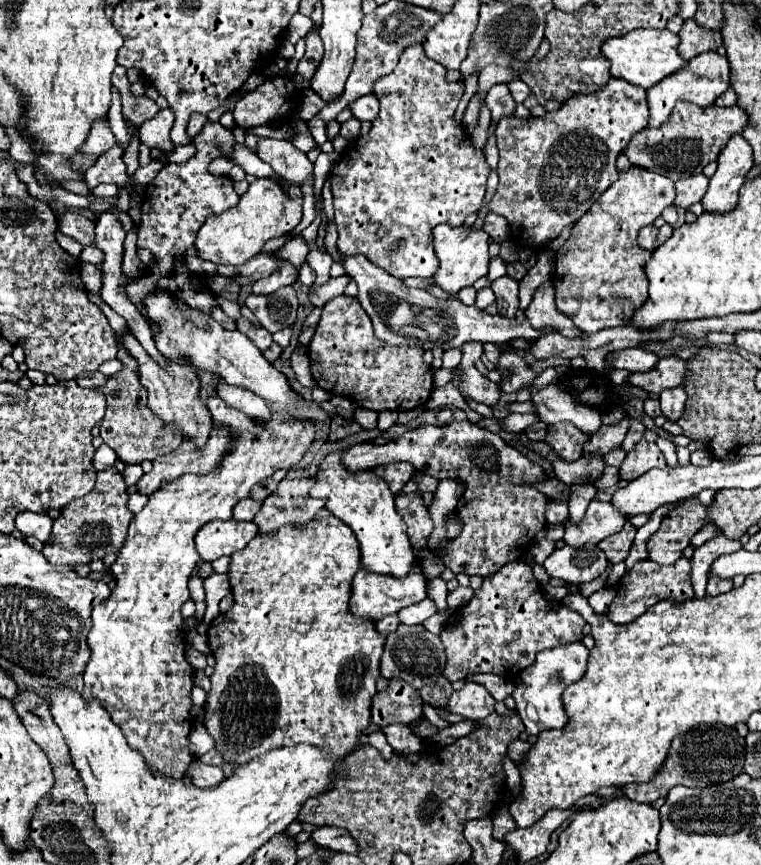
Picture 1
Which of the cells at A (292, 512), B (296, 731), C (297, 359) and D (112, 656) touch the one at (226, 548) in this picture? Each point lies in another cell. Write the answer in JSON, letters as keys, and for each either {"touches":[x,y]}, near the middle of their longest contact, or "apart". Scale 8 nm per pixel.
{"A":{"touches":[257,526]},"B":{"touches":[245,546]},"C":"apart","D":{"touches":[198,532]}}

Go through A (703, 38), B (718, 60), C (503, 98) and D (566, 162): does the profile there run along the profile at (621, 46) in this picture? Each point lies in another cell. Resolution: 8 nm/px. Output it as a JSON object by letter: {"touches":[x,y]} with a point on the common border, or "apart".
{"A":{"touches":[678,50]},"B":{"touches":[667,76]},"C":"apart","D":{"touches":[628,82]}}

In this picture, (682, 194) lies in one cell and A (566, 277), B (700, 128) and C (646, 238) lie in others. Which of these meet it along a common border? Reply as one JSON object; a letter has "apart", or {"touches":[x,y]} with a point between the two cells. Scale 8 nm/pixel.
{"A":{"touches":[674,192]},"B":{"touches":[688,176]},"C":"apart"}

